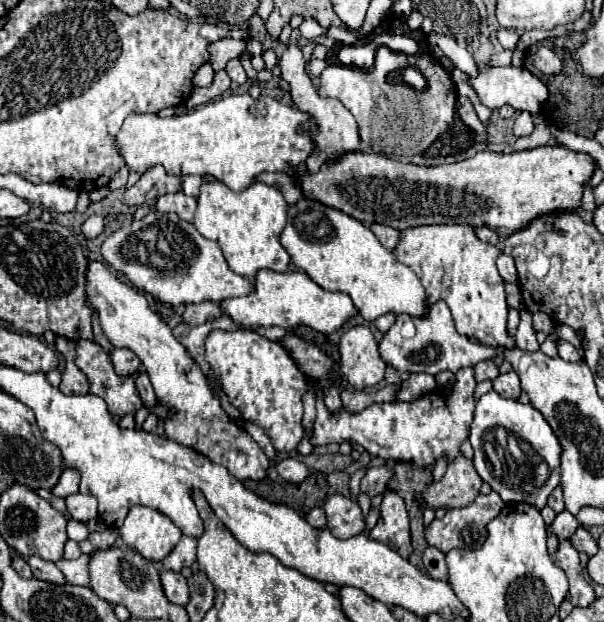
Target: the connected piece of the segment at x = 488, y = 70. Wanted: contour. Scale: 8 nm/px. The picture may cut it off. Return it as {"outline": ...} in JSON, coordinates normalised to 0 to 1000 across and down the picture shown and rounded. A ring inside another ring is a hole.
{"outline":[[[803,106],[803,109],[796,109],[790,116],[790,122],[776,122],[773,135],[790,148],[796,167],[803,167],[813,177],[843,167],[853,177],[873,177],[873,180],[879,180],[886,186],[896,177],[896,167],[906,161],[906,138],[869,109]]]}

